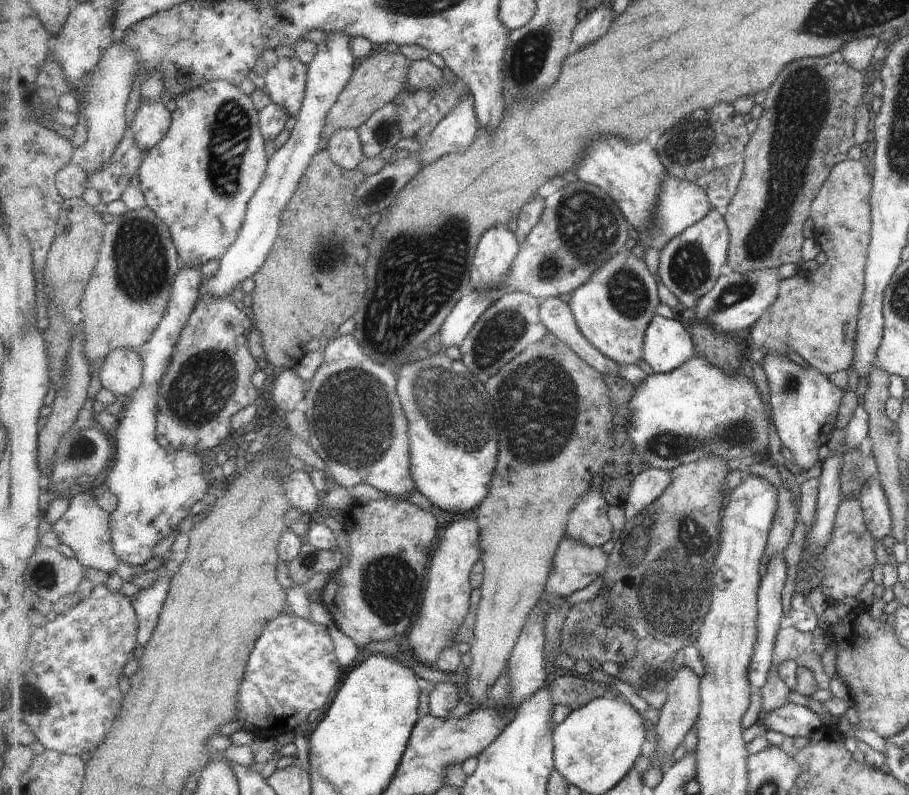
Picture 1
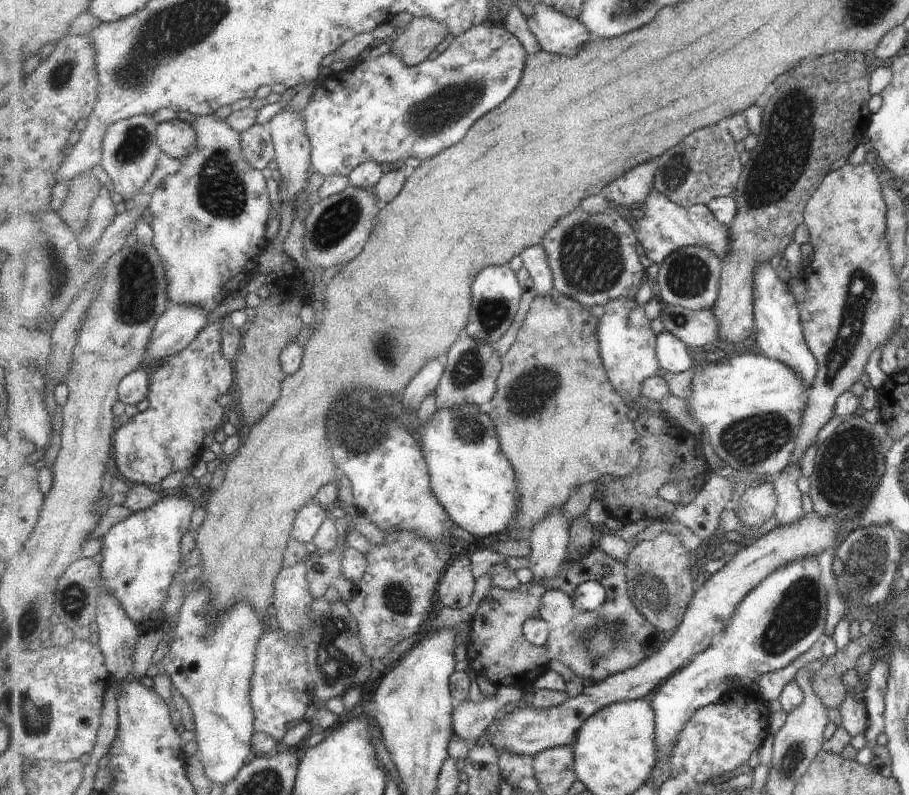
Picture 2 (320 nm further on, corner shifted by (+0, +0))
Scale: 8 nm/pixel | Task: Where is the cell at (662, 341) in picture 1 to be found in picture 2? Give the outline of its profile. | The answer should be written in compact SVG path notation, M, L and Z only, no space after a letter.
M667 331L659 334L656 353L662 368L669 372L687 372L696 365L691 354L689 354L689 347L674 334Z

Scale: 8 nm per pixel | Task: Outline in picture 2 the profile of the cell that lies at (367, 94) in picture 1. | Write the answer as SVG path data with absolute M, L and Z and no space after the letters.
M430 16L415 17L407 24L404 33L393 37L390 50L397 53L406 65L415 66L427 60L449 33L448 24Z

